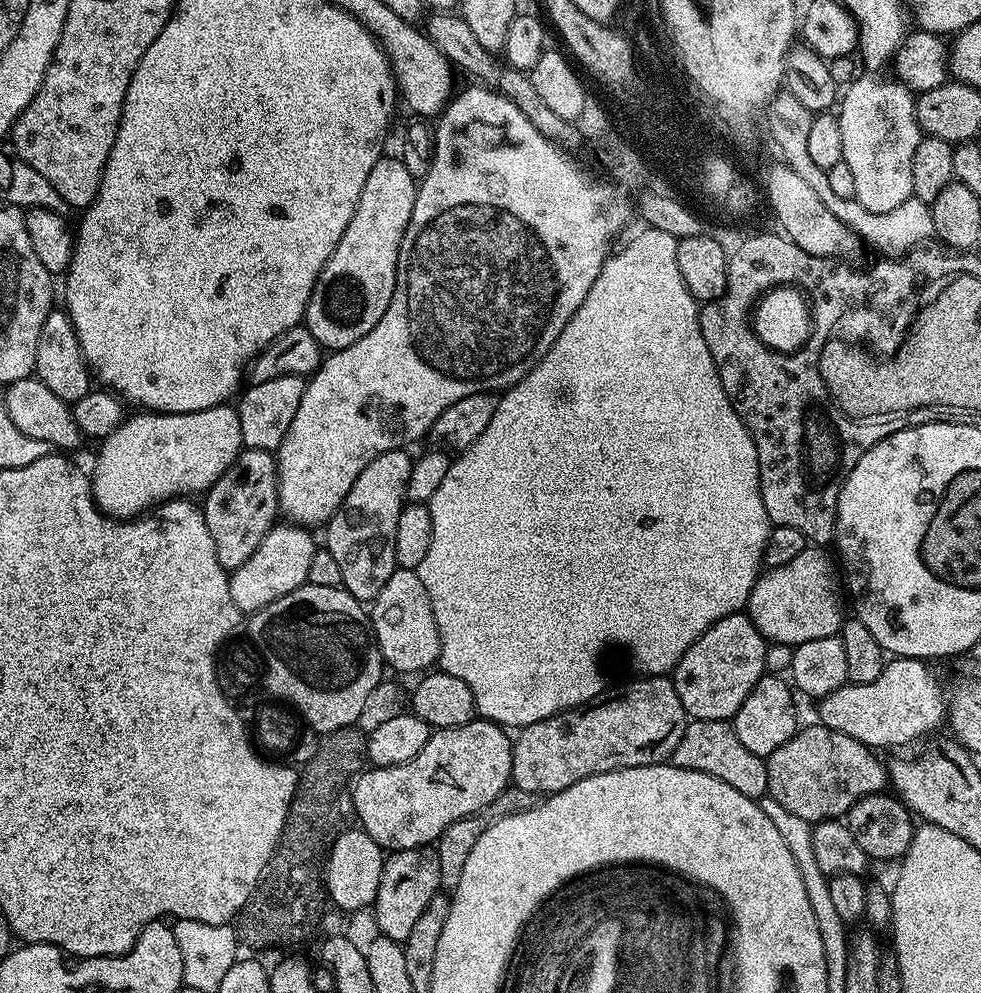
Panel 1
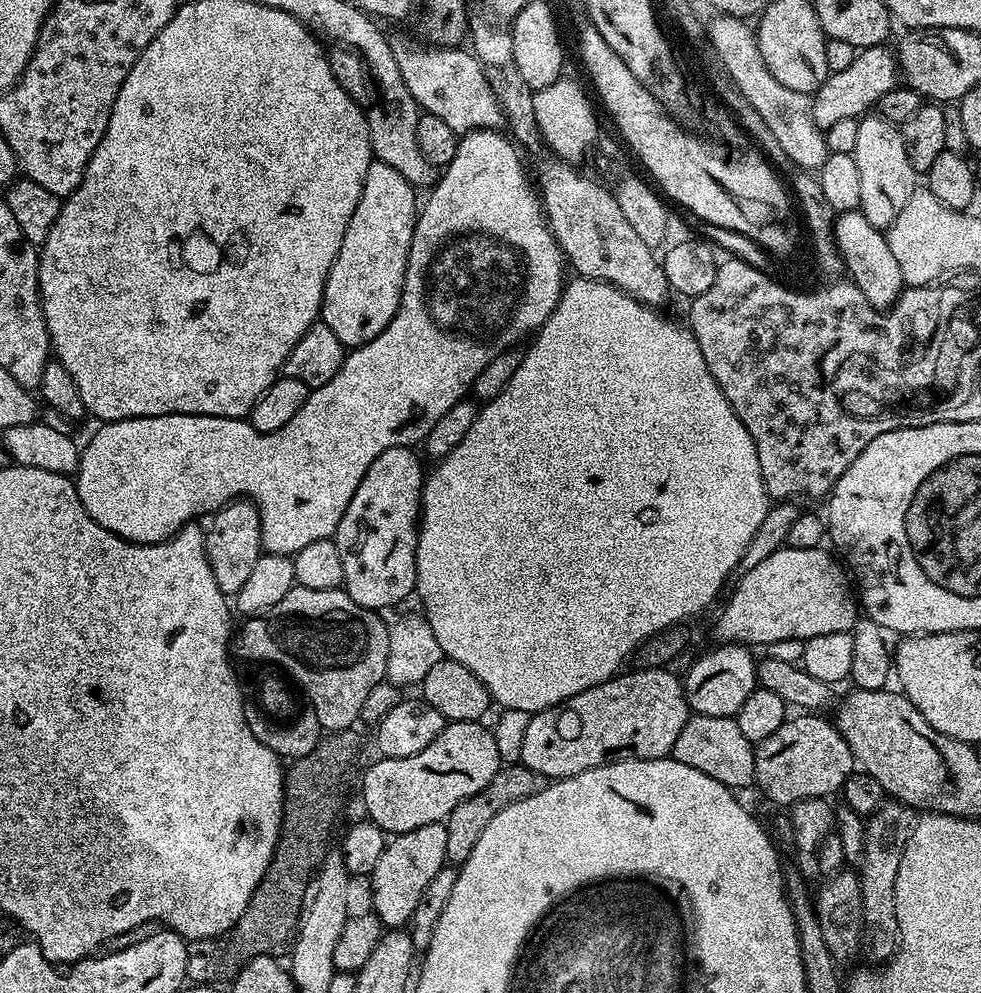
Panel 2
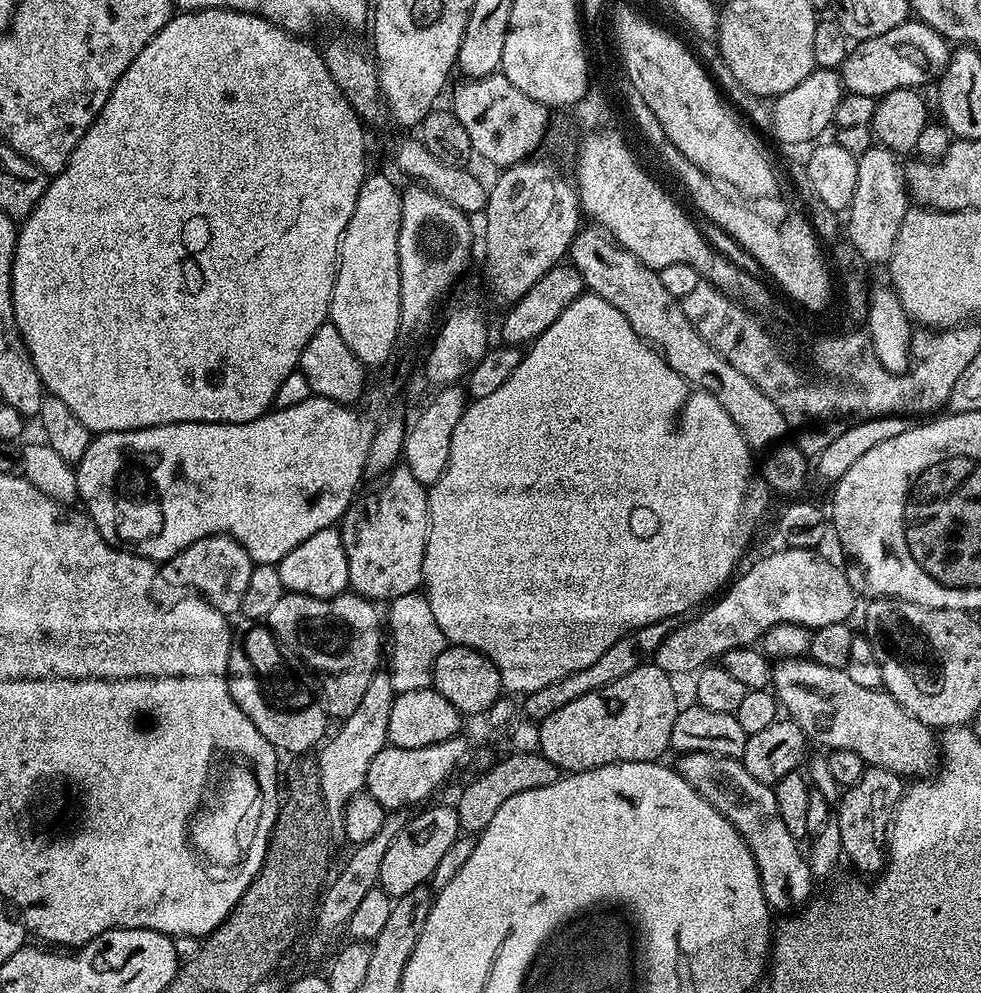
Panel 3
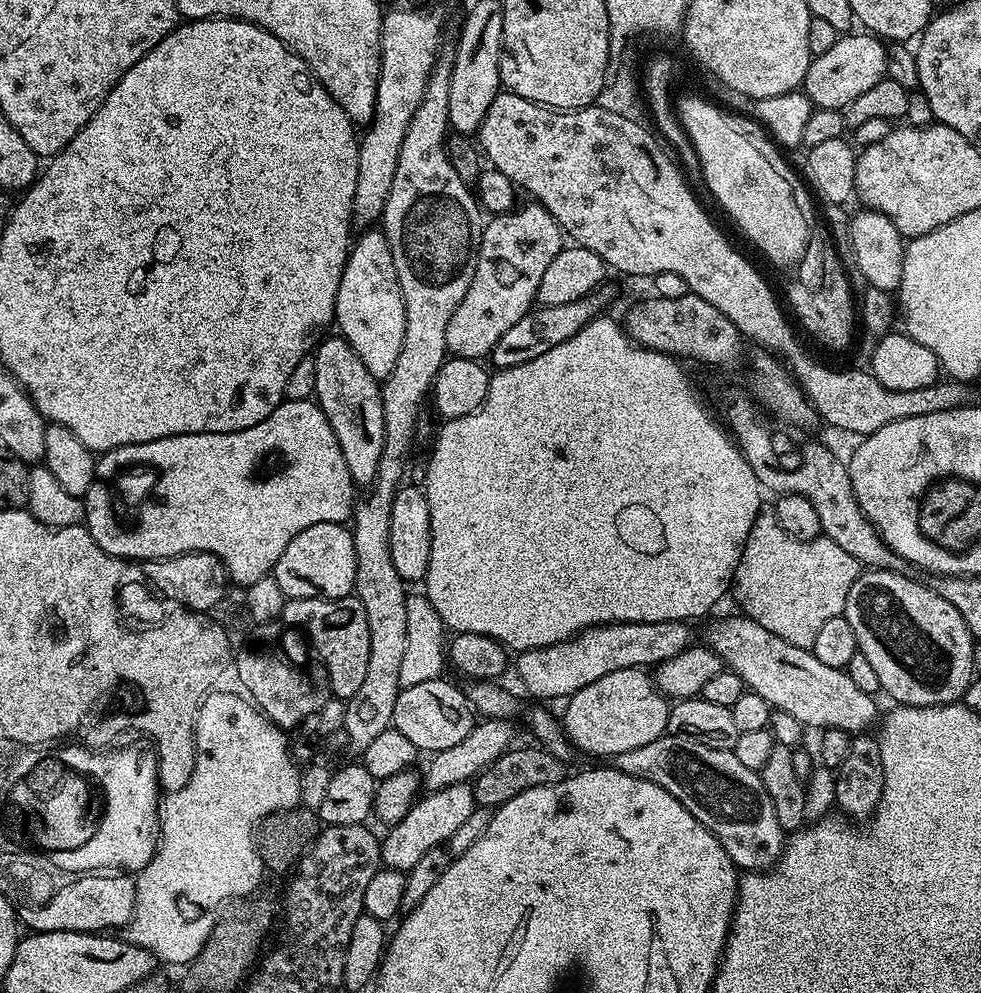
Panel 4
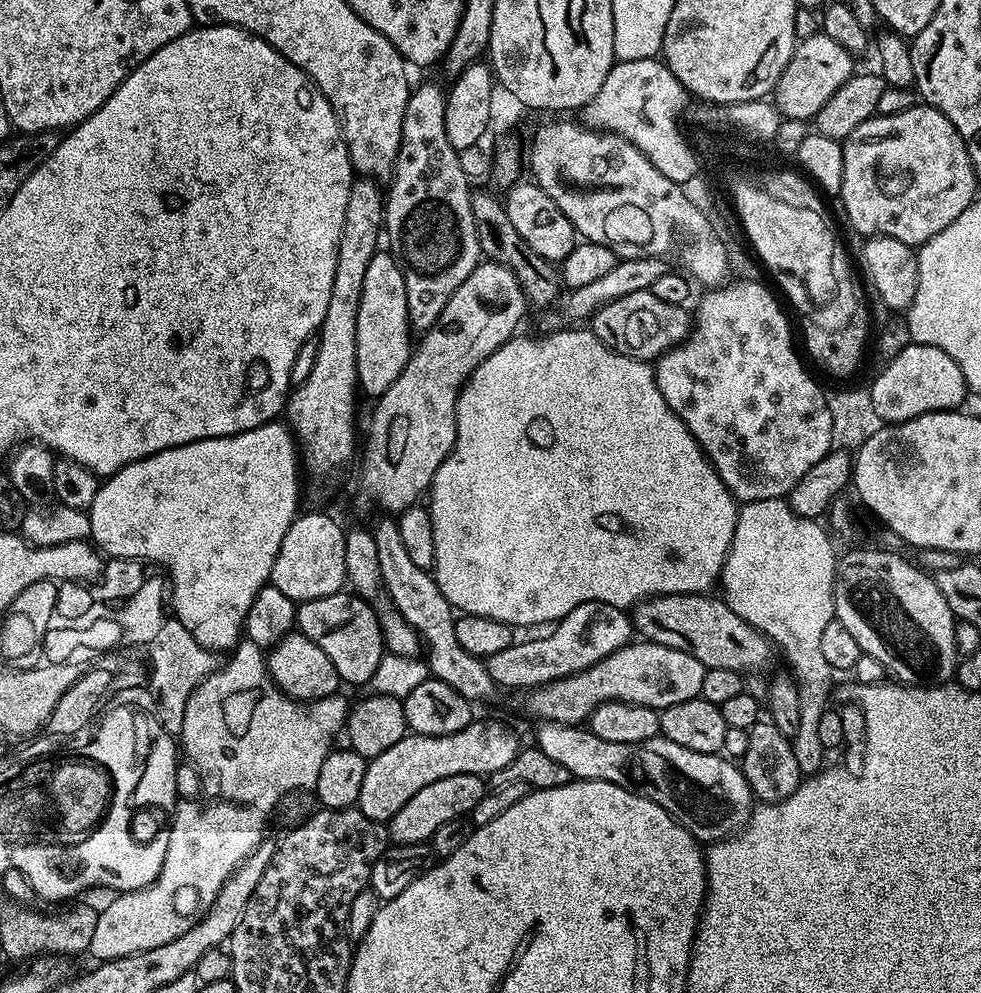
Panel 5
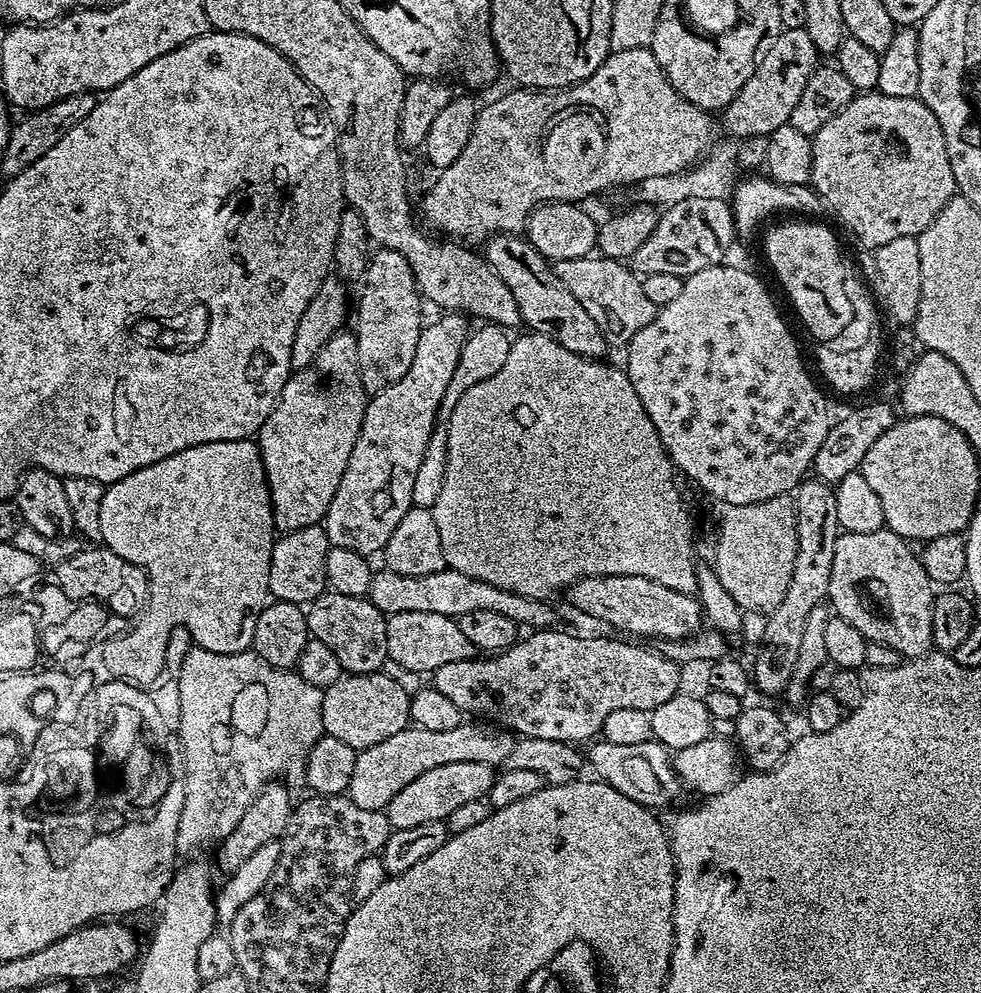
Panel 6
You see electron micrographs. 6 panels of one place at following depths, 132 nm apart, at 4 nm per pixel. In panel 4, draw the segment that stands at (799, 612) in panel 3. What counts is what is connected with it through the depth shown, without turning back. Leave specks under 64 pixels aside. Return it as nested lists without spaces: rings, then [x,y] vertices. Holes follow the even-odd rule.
[[[682,620],[596,624],[592,628],[583,628],[569,640],[519,653],[514,660],[514,672],[516,668],[529,694],[540,699],[537,701],[563,701],[582,690],[582,686],[590,686],[590,682],[598,682],[598,678],[614,674],[614,670],[648,670],[686,651],[690,646],[688,628],[689,625]]]

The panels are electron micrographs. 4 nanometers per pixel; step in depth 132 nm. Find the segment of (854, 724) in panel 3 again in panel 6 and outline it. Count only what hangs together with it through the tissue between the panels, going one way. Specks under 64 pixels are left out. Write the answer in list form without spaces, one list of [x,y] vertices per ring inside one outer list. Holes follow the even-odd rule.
[[[587,576],[577,580],[571,588],[567,589],[566,597],[584,616],[592,620],[601,620],[612,628],[617,628],[617,633],[627,634],[632,638],[652,636],[657,640],[681,640],[686,636],[693,636],[702,628],[702,609],[700,601],[695,595],[687,596],[678,590],[670,590],[670,586],[662,586],[662,582],[654,582],[650,578],[641,576]]]

